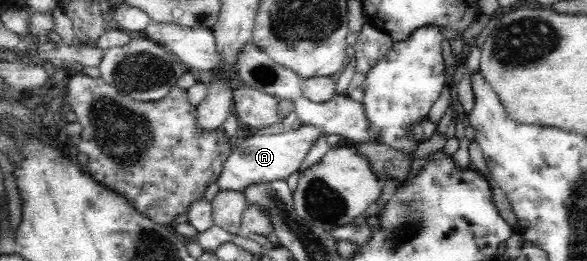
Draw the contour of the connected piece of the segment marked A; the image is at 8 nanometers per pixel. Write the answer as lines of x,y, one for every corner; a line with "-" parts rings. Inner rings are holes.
302,125
299,129
279,134
256,134
237,140
233,146
229,158
224,162
219,177
215,179
219,192
242,192
250,185
267,183
273,180
287,179
291,173
295,173
303,164
313,141
324,135
317,127

